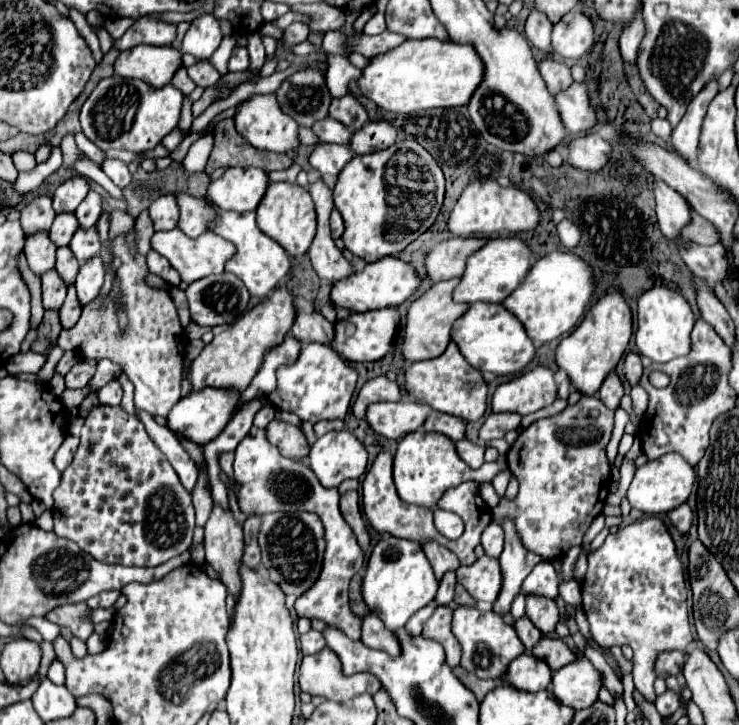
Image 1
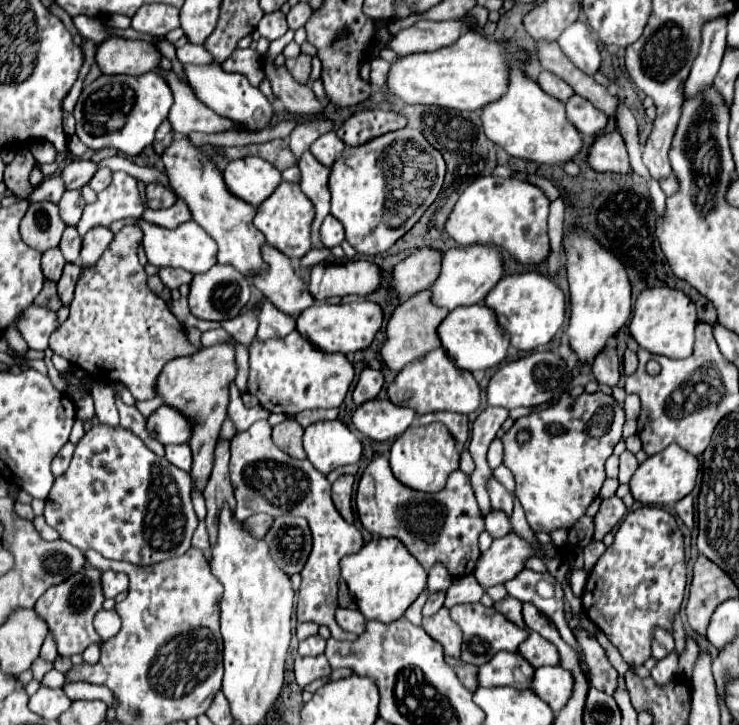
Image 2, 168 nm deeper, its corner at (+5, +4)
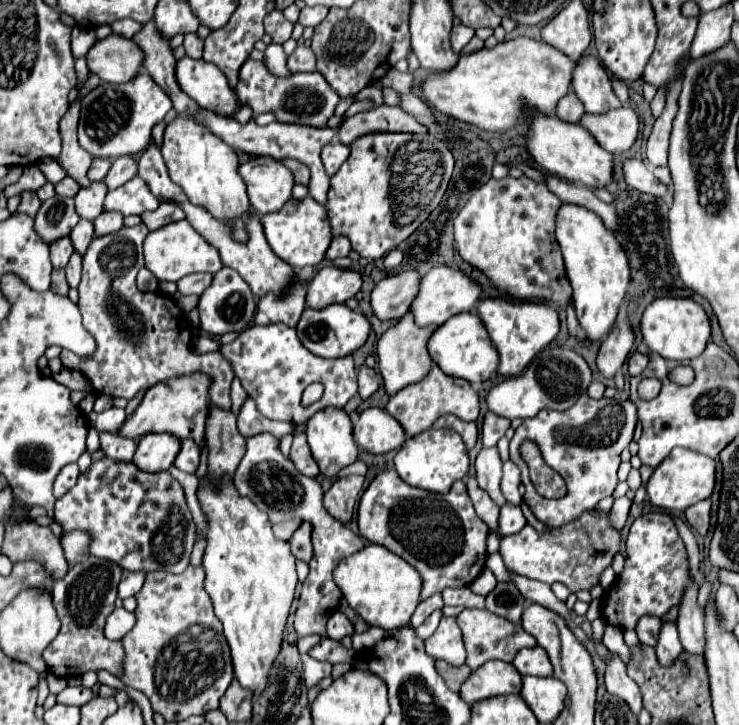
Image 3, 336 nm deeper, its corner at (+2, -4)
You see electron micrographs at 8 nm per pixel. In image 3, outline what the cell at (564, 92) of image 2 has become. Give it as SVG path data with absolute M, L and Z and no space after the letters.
M574 92L566 94L566 98L562 98L554 110L554 114L564 120L564 122L572 122L572 124L578 124L580 118L584 116L584 106L580 106L580 100L576 98Z

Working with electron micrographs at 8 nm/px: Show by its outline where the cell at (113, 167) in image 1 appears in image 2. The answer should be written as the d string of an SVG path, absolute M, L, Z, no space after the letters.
M113 172L113 180L111 184L97 194L97 202L95 204L87 204L83 210L83 216L79 220L79 224L75 226L79 236L85 236L91 228L95 226L111 226L115 220L123 220L123 218L141 218L143 214L143 204L139 200L139 192L137 192L137 180L133 176L129 176L127 172Z

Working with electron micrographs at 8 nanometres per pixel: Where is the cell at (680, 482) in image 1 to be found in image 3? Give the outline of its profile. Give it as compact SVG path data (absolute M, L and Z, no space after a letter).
M688 448L672 450L670 456L654 470L650 482L646 484L648 500L652 502L652 506L680 512L700 500L710 498L714 486L716 486L716 460Z

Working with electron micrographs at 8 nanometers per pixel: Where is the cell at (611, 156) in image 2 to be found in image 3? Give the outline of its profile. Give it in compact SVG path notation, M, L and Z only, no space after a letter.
M634 158L626 160L624 162L624 178L626 178L628 186L632 186L644 194L656 196L656 198L660 198L668 192L666 184L662 184L642 160L634 160Z

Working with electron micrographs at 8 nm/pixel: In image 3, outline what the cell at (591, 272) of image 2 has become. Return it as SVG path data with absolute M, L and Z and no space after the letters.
M562 204L556 214L556 240L560 244L566 274L574 290L574 308L580 326L590 340L598 340L608 334L616 322L620 304L630 284L630 266L624 248L614 232L610 232L598 214L578 204Z

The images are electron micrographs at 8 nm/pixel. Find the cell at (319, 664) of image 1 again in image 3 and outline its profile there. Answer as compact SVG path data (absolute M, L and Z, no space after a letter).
M302 654L302 664L304 664L304 682L308 688L318 684L322 678L330 676L330 670L332 670L332 664L310 658L310 654Z

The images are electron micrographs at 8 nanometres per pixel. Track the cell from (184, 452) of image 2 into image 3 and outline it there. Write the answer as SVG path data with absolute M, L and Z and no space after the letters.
M184 438L180 444L180 452L174 460L174 466L182 472L194 474L198 468L198 462L200 462L200 446L192 438Z

